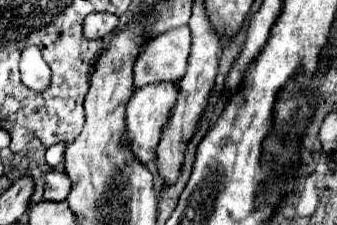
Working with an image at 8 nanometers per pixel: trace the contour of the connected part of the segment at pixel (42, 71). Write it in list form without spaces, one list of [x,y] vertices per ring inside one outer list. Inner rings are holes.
[[[30,45],[22,51],[20,59],[20,79],[26,87],[34,91],[42,91],[50,83],[50,67],[42,59],[42,53],[38,47]]]

